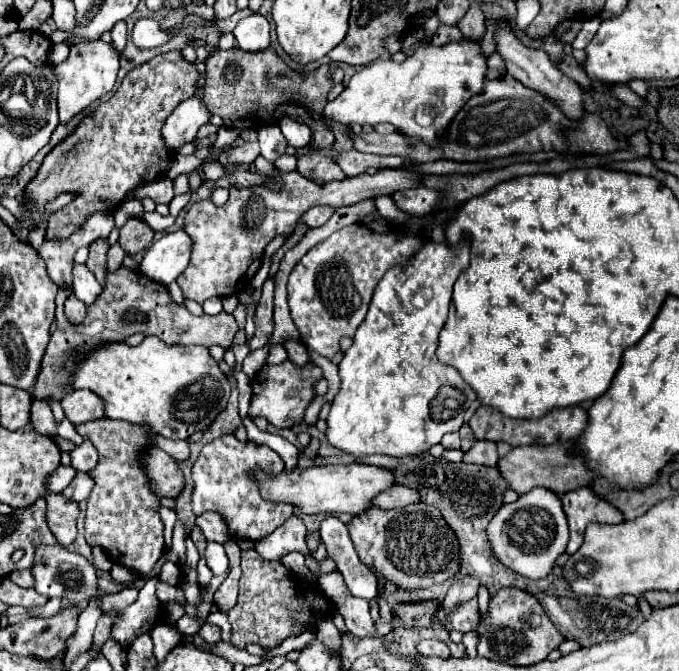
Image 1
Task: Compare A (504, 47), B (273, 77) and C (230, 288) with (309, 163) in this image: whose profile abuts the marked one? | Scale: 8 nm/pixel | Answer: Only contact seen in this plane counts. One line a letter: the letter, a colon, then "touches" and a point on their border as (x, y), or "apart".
A: apart
B: touches (317, 149)
C: touches (317, 182)

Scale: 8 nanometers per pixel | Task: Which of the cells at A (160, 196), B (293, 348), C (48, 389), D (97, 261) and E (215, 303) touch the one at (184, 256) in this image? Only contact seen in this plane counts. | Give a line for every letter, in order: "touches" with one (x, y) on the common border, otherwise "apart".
A: apart
B: apart
C: touches (151, 278)
D: apart
E: apart

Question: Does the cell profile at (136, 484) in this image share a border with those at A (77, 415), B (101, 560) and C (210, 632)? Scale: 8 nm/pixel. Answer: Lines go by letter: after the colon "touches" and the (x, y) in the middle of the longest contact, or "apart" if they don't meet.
A: touches (90, 420)
B: touches (105, 551)
C: apart

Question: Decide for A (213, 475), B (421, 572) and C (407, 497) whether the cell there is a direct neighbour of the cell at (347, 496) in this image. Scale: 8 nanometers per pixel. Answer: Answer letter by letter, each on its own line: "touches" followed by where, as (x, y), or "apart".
A: touches (260, 487)
B: touches (364, 511)
C: touches (382, 492)

